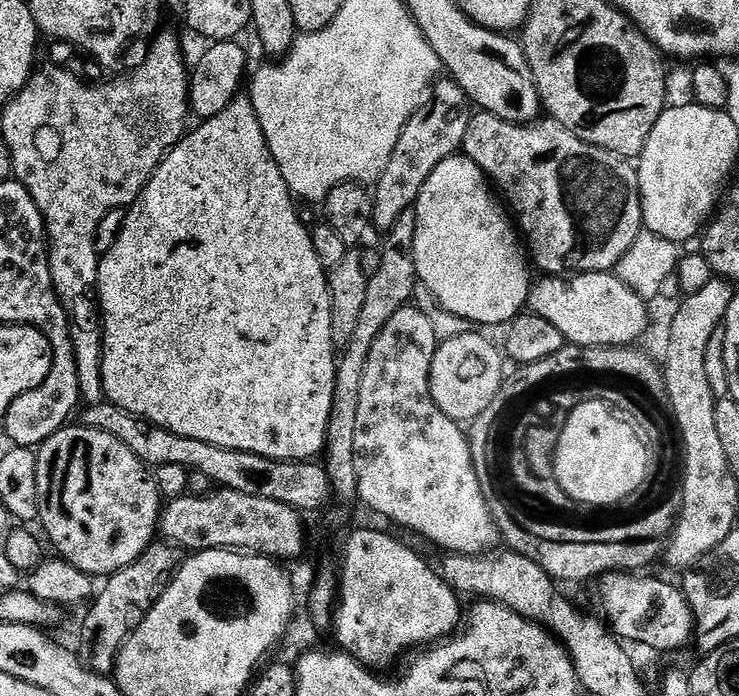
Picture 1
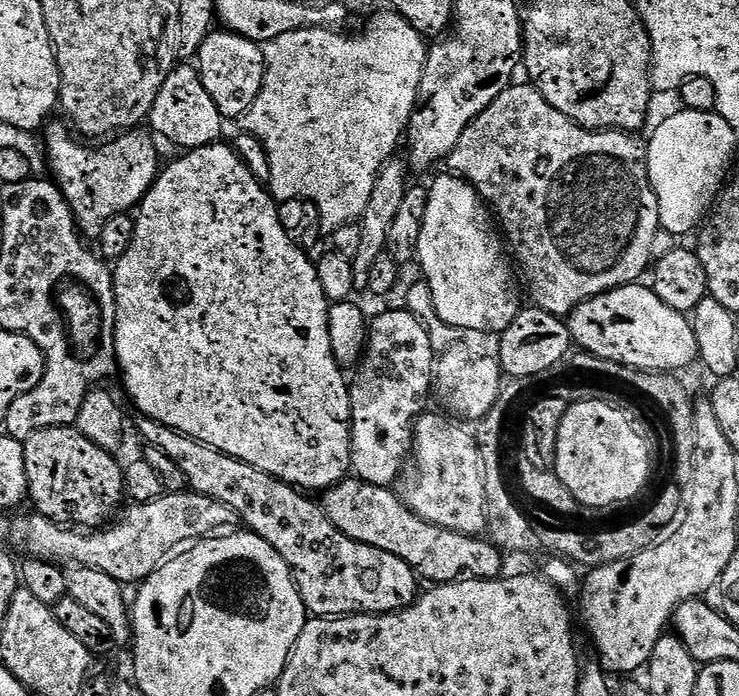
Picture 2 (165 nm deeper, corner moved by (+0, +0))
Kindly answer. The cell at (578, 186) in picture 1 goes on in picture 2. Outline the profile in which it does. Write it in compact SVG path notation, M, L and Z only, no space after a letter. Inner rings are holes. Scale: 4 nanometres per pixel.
M513 82L509 84L466 130L462 130L462 138L458 138L458 146L448 155L447 167L460 179L468 181L480 195L481 200L488 205L493 217L498 221L499 231L510 249L511 259L518 269L519 279L522 281L523 291L526 293L535 307L546 310L550 314L561 318L571 314L579 304L594 298L603 292L609 292L615 288L620 288L623 284L635 284L641 279L640 276L649 269L653 261L652 247L654 246L654 234L661 231L660 215L658 214L658 198L652 189L652 183L648 177L648 157L643 143L636 141L635 135L627 132L593 132L590 128L578 126L566 114L554 110L546 98L531 83Z

